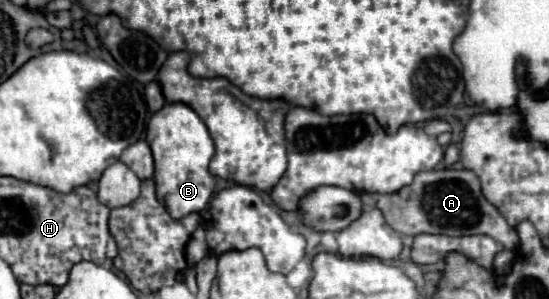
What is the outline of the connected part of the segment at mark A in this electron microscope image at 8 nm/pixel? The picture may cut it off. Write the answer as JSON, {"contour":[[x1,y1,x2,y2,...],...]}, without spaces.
{"contour":[[430,170,420,172,414,182,396,194,360,194,364,208,380,208,386,222,400,234,446,234,446,236,474,236,486,234,500,242,506,250,518,248,518,234,510,228,504,216,490,204,478,184,478,176,472,170]]}

